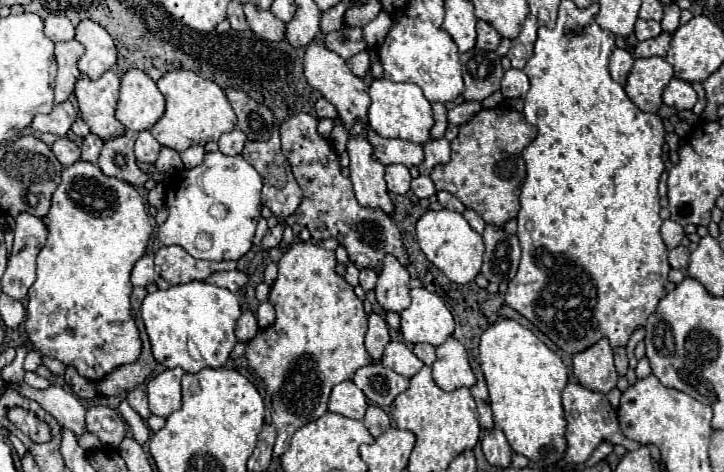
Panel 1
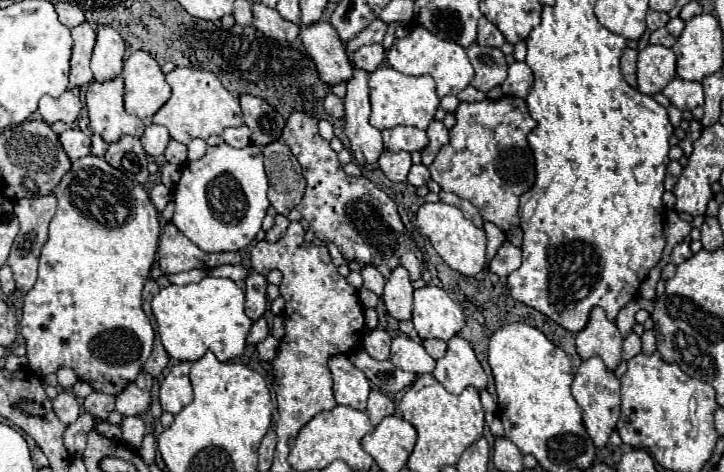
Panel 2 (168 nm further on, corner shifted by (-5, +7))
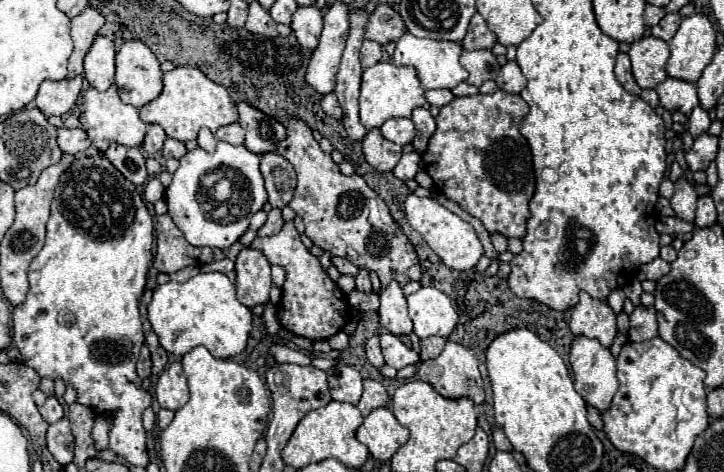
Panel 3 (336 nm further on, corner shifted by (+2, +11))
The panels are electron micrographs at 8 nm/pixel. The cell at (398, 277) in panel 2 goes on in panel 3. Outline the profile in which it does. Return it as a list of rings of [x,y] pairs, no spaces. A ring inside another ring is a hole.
[[[392,281],[380,295],[380,325],[388,329],[392,335],[402,337],[412,333],[412,319],[408,317],[406,297],[402,293],[402,287]]]

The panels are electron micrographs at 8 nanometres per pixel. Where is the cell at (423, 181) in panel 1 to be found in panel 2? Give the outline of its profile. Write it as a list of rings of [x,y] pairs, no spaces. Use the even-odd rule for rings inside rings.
[[[413,165],[409,175],[407,175],[407,181],[415,187],[421,187],[421,185],[427,185],[431,181],[431,175],[429,175],[429,169],[425,165]]]

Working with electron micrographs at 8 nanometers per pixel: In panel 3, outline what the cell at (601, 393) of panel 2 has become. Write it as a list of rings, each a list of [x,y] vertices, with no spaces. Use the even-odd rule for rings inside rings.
[[[576,335],[570,345],[570,367],[574,371],[574,387],[582,395],[582,399],[588,405],[594,405],[600,413],[608,409],[612,403],[612,397],[618,391],[618,379],[616,379],[616,361],[604,345],[600,345],[598,339],[590,339],[584,335]]]

